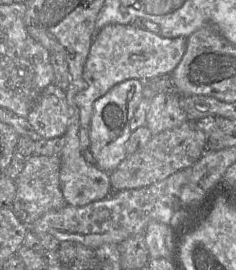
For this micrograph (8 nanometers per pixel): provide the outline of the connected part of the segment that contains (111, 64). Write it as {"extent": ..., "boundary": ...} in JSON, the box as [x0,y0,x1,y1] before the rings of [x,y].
{"extent":[76,24,187,128],"boundary":[[[109,24],[94,38],[83,70],[85,89],[76,96],[80,112],[80,127],[89,128],[94,103],[114,85],[128,79],[147,80],[162,74],[171,74],[181,61],[187,47],[187,38],[165,38],[160,34],[135,27],[133,24]]]}

